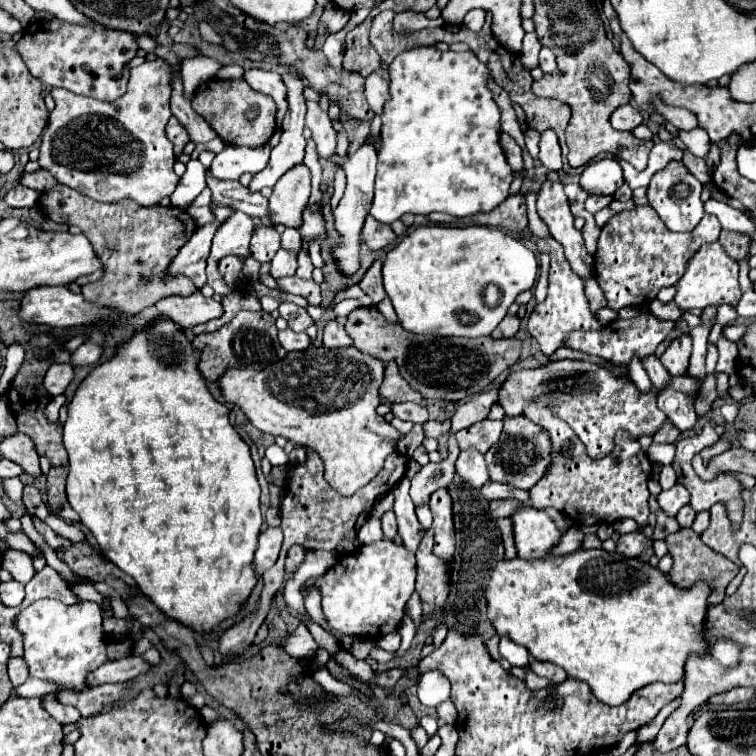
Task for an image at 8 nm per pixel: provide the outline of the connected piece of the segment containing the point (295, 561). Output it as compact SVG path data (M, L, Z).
M292 545L286 555L286 575L292 575L298 569L298 565L304 561L304 557L306 557L306 549L302 545Z

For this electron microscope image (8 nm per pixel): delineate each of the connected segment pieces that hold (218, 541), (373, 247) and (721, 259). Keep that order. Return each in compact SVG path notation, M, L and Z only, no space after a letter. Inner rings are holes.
M156 319L146 331L136 331L134 337L118 347L118 355L112 361L98 365L86 381L78 387L70 401L68 421L64 423L64 449L70 459L70 473L66 483L66 495L72 509L80 515L82 523L92 531L100 551L108 561L120 567L124 573L136 579L138 589L150 597L150 601L164 613L166 619L178 621L200 635L210 633L222 619L236 617L256 587L256 573L252 569L254 551L258 545L260 527L264 523L260 511L260 485L256 479L254 463L250 459L250 447L234 431L228 421L228 409L214 401L208 393L202 375L198 373L198 351L194 351L188 337L168 319Z
M368 215L364 229L362 229L362 239L364 239L364 243L368 245L370 251L378 251L378 249L384 249L386 245L394 243L398 237L390 229L390 225L382 225Z
M714 241L714 243L706 243L690 261L686 267L684 277L676 283L676 305L680 309L706 309L706 307L720 307L724 303L736 307L740 297L742 297L742 289L738 285L738 263L726 255L724 247Z

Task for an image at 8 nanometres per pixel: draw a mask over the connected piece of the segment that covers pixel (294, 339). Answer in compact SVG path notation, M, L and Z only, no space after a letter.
M286 329L286 331L280 331L278 333L278 339L280 339L280 345L286 349L286 351L304 351L308 349L310 345L310 337L306 333L296 333L292 329Z

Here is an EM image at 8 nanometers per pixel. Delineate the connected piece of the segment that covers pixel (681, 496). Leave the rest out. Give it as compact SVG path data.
M676 483L672 489L662 491L662 493L658 495L658 505L660 505L660 509L662 509L666 515L670 515L670 517L676 517L678 511L680 511L686 503L688 503L688 491L686 491L686 487L680 485L680 483Z

